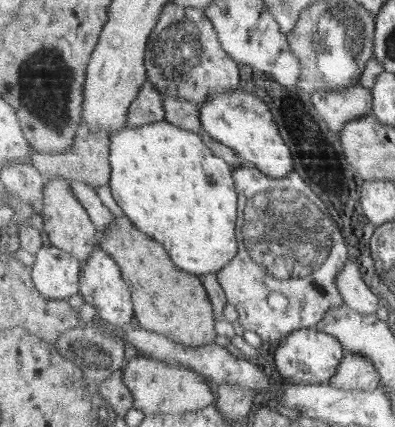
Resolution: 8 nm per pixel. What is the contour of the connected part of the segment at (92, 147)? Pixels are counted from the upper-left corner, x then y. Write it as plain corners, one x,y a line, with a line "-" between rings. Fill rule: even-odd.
107,130
90,131
86,135
80,133
68,152
55,155
33,152
30,159
33,167
37,169
41,176
45,177
46,181
65,178
85,182
93,188
99,188
99,186
105,186
105,184
109,185
112,177
110,163
111,141
111,132
107,132

